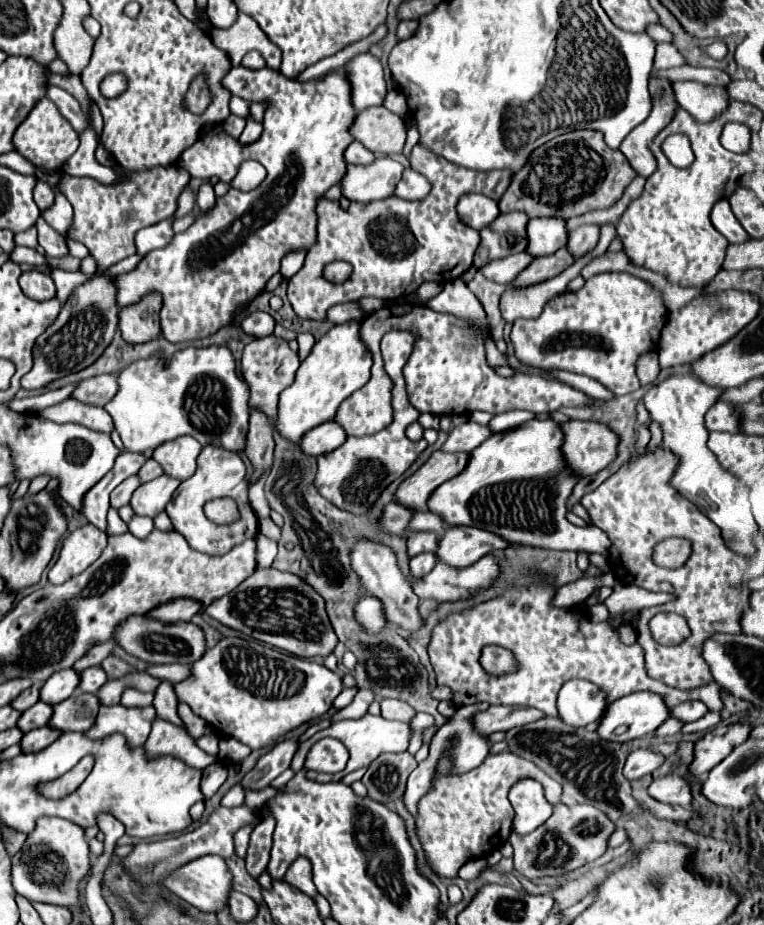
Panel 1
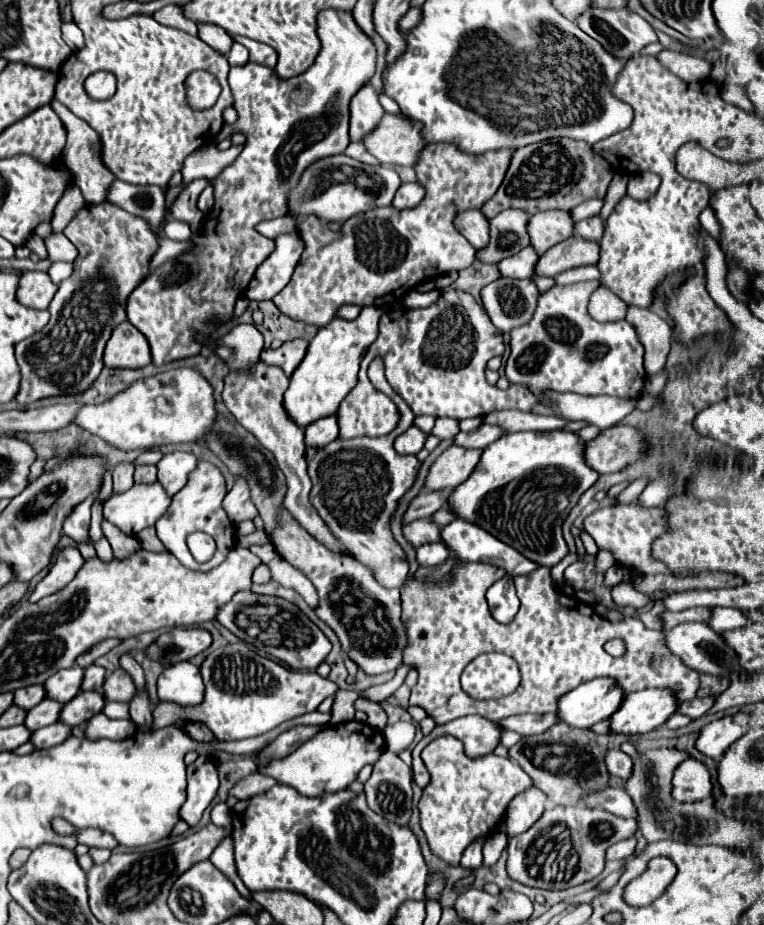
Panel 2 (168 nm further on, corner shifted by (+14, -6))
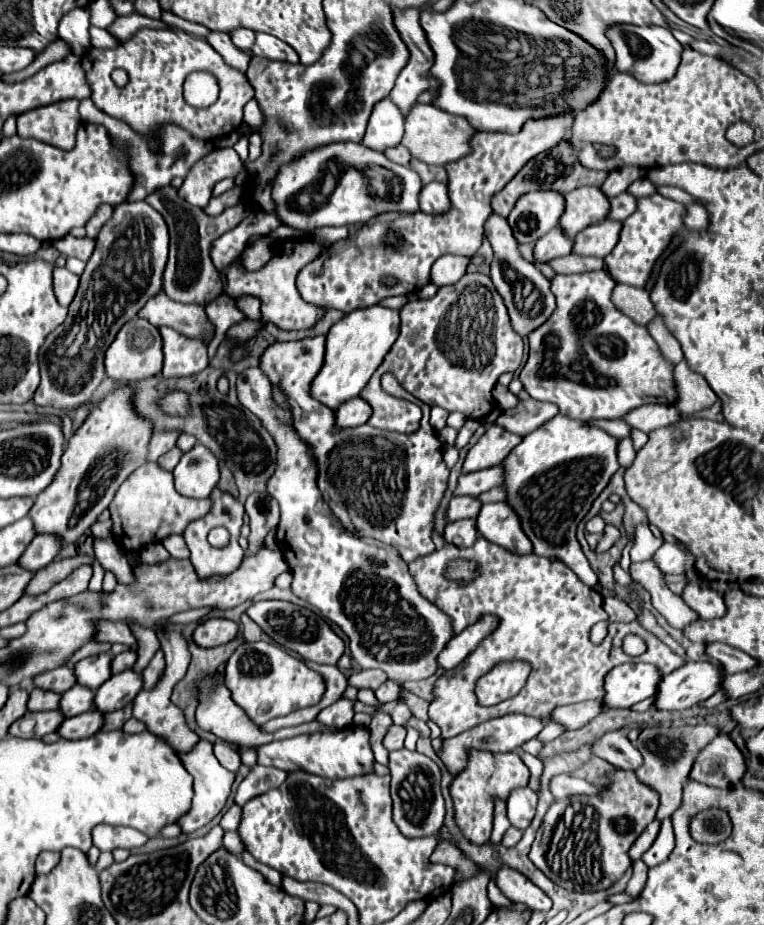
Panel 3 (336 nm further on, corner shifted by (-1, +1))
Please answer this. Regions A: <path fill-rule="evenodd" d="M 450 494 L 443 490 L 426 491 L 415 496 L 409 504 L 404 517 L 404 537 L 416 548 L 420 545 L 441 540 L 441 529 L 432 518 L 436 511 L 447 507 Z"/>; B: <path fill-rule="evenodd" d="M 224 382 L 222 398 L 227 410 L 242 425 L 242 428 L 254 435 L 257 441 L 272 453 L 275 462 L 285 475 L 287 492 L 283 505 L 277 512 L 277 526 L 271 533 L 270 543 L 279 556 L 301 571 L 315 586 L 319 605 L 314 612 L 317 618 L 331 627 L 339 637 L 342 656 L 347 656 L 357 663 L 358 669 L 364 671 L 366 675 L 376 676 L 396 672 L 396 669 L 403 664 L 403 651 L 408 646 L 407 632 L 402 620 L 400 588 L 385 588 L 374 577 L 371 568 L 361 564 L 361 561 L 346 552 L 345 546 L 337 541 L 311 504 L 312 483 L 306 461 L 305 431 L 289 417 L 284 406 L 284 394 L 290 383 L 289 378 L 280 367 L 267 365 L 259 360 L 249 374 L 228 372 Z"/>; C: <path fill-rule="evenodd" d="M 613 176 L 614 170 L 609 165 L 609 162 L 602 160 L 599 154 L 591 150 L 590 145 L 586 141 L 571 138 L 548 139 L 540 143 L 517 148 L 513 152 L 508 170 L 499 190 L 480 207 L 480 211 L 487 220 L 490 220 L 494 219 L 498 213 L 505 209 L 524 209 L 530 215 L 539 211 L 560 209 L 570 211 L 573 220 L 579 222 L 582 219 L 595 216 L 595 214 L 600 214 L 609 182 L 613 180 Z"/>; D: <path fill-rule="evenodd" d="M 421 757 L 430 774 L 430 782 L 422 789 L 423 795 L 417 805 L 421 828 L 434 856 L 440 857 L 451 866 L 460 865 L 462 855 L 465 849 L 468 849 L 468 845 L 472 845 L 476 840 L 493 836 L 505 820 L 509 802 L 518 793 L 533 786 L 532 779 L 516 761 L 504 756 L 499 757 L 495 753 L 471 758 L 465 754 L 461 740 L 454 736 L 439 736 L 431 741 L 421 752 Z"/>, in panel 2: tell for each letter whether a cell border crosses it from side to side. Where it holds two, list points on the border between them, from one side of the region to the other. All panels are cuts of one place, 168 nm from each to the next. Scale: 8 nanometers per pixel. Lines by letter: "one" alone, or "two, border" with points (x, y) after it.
A: two, border (431, 517), (417, 518), (404, 524)
B: two, border (283, 504), (322, 544), (334, 551), (345, 552)
C: two, border (603, 199), (598, 197), (588, 198), (577, 204), (570, 211)
D: one

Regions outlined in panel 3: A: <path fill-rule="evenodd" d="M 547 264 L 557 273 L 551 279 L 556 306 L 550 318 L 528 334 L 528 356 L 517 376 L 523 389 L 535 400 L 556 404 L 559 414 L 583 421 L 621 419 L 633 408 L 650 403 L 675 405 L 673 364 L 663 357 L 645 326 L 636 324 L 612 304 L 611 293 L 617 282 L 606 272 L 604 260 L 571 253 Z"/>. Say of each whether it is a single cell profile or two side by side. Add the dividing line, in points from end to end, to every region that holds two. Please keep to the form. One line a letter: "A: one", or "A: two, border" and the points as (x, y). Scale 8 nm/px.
A: two, border (604, 269), (581, 273), (557, 274)

